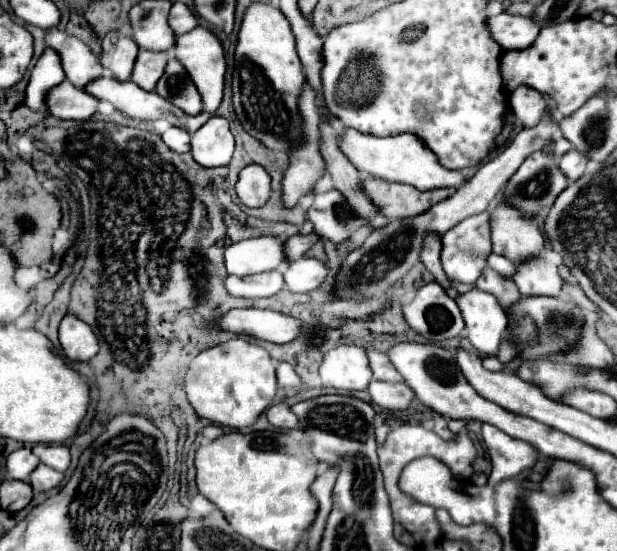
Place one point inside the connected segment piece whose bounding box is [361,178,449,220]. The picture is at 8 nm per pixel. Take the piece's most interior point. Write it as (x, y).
(394, 200)

